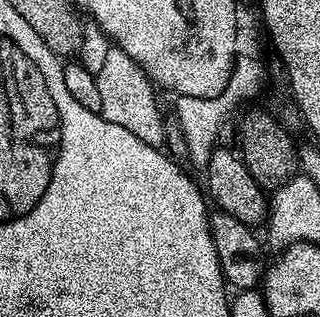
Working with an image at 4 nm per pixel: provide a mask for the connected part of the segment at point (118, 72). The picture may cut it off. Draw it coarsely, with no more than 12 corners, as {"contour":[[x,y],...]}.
{"contour":[[110,46],[95,75],[99,113],[162,148],[155,85]]}

